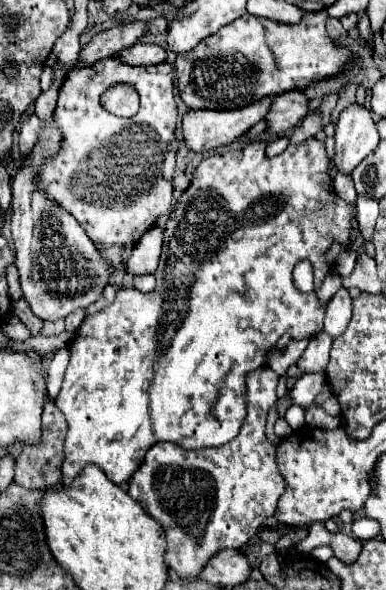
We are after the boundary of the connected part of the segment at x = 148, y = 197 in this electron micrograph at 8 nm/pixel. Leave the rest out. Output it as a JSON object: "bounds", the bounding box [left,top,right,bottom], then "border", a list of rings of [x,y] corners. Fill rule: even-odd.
{"bounds":[35,56,179,250],"border":[[[109,56],[101,58],[89,68],[69,72],[65,84],[59,90],[53,118],[63,134],[61,148],[53,158],[45,162],[45,166],[37,170],[35,182],[47,198],[75,216],[75,220],[83,226],[83,230],[99,250],[109,246],[133,246],[171,206],[175,162],[179,152],[179,142],[175,138],[177,104],[173,98],[173,80],[175,70],[171,68],[171,64],[163,62],[157,66],[131,66],[117,56]],[[115,82],[127,82],[137,88],[141,106],[135,116],[121,118],[115,114],[107,114],[99,106],[99,96],[107,86],[113,86]]]}

